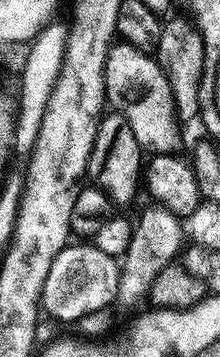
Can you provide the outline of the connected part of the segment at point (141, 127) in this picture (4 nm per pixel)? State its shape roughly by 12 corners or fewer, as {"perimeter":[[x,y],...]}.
{"perimeter":[[108,48],[107,104],[149,154],[176,153],[180,131],[155,56]]}

